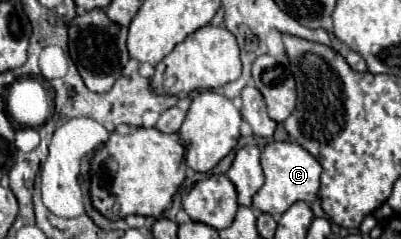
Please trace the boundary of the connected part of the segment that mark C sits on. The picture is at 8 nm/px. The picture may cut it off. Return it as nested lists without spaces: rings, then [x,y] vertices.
[[[272,141],[264,147],[264,151],[260,155],[260,163],[262,163],[266,179],[264,179],[264,185],[260,187],[260,191],[254,195],[254,203],[252,203],[254,209],[278,217],[288,207],[292,207],[292,203],[298,203],[298,201],[312,203],[316,199],[318,189],[320,189],[322,167],[320,167],[318,159],[312,157],[300,145],[294,145],[288,141]]]

